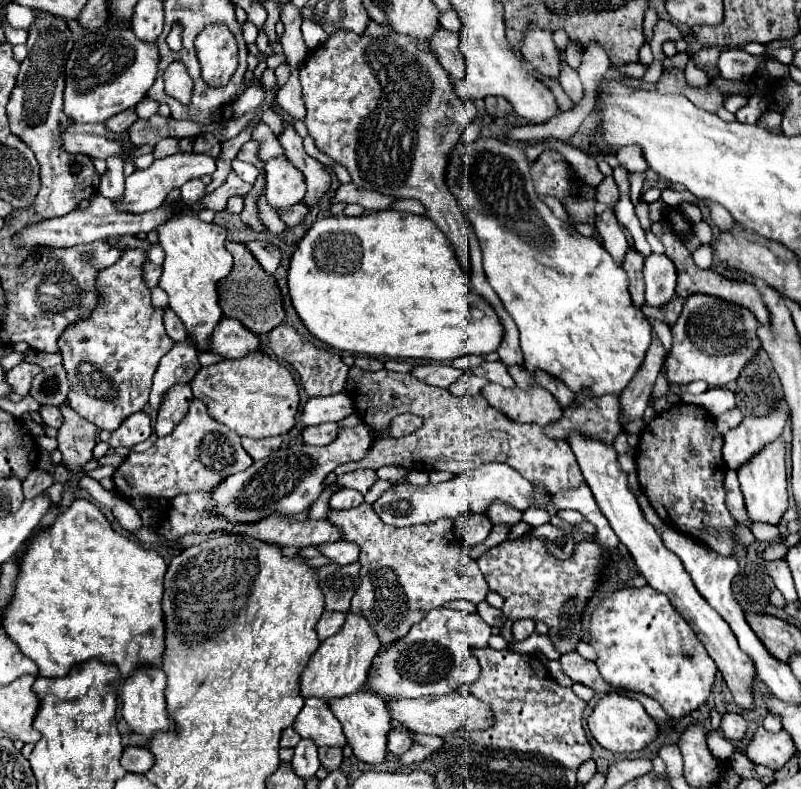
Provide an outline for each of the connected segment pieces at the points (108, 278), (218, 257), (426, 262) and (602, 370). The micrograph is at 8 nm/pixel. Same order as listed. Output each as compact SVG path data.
M127 247L121 259L97 273L97 307L87 319L67 327L59 339L59 353L71 383L67 401L89 423L115 431L123 419L147 405L151 379L159 359L173 341L165 333L165 309L151 305L151 291L143 277L145 249Z
M181 201L163 203L163 207L169 211L167 221L155 227L159 235L159 245L165 251L165 263L163 263L163 275L159 285L169 295L169 307L177 313L177 317L183 321L189 335L197 339L197 345L201 351L207 351L209 335L213 333L215 325L221 321L223 313L217 303L217 291L215 285L219 279L223 279L231 267L233 257L225 249L225 229L217 223L205 223L197 217L195 211L181 205Z
M389 209L359 217L337 215L315 221L291 255L287 287L293 309L307 331L339 351L443 363L461 355L485 355L497 351L501 345L503 327L497 313L473 293L469 277L459 265L447 237L425 215Z
M481 137L473 143L459 141L449 153L445 183L477 233L487 281L519 327L525 367L529 371L547 371L575 393L583 387L589 387L597 397L621 393L651 345L651 325L631 303L625 269L613 261L597 239L583 237L569 223L553 215L535 193L531 163L525 151L511 143L491 137Z

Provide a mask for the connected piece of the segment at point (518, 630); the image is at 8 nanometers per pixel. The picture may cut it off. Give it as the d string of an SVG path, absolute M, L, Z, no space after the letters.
M517 619L513 623L513 637L517 641L523 641L523 639L527 639L533 633L533 629L535 629L535 623L531 619Z

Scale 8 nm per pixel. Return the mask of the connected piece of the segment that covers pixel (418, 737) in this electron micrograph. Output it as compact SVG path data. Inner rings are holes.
M411 733L411 735L413 735L413 745L400 757L402 765L419 763L419 761L427 759L435 749L439 749L443 745L443 739L435 737L435 735L421 735L421 733Z

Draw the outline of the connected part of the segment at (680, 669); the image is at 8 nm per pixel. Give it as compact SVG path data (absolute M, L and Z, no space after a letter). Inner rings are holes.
M649 585L641 589L621 589L621 591L615 591L611 597L603 599L591 613L589 639L591 639L589 645L597 653L595 665L601 671L601 677L613 687L641 691L649 695L651 699L659 701L665 713L669 715L669 719L679 721L685 715L697 711L711 693L713 681L717 675L717 667L713 659L707 655L705 647L701 647L701 641L695 637L693 629L673 609L669 599Z

